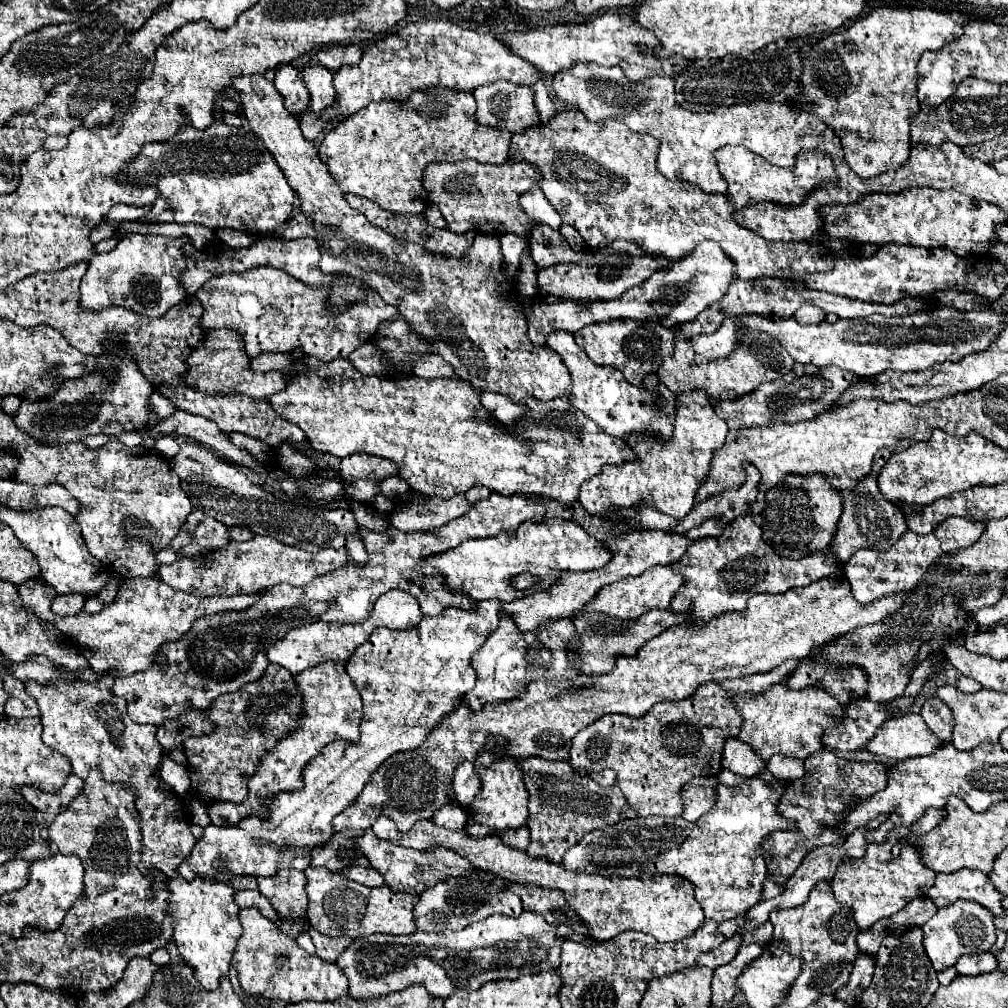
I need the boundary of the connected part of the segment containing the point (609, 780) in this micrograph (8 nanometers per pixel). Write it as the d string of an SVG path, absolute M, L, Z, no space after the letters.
M603 769L601 773L589 773L589 777L595 779L595 781L597 781L599 785L603 785L603 787L615 785L615 773L613 773L611 769Z

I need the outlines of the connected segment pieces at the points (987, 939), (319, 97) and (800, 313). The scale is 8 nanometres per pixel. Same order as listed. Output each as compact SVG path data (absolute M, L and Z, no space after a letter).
M955 901L949 907L939 909L925 925L923 925L923 945L933 963L935 971L953 967L961 955L985 953L995 945L995 917L989 909L975 901Z
M309 63L301 69L301 79L311 93L311 103L309 103L311 109L317 109L321 113L321 109L325 109L325 105L333 103L333 97L335 97L335 89L331 85L333 75L327 67Z
M811 303L801 305L801 309L797 309L797 313L793 313L793 317L795 317L801 325L811 325L811 323L821 323L821 321L825 321L825 313L823 313L819 307L811 305Z

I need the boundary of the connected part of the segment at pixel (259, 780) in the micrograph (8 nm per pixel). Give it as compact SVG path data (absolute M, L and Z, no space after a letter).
M321 663L309 671L303 671L295 677L301 695L305 697L305 717L299 721L295 733L289 733L285 741L281 739L277 747L267 753L261 759L261 769L253 775L249 781L249 797L247 801L235 805L235 803L213 803L209 805L209 817L211 823L223 825L223 823L237 823L247 815L259 815L261 819L267 819L263 805L259 803L265 795L275 795L279 791L291 791L299 789L303 785L301 781L301 769L309 759L319 755L321 747L335 741L335 739L347 739L357 741L359 735L359 723L361 723L361 697L355 689L351 677L345 673L345 663Z

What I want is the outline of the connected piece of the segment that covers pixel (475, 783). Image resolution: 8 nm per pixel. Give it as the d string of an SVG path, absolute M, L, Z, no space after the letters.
M463 761L457 769L455 769L455 777L453 777L453 791L455 791L455 799L461 805L471 805L473 797L477 795L477 791L481 789L481 779L473 769L471 761Z

